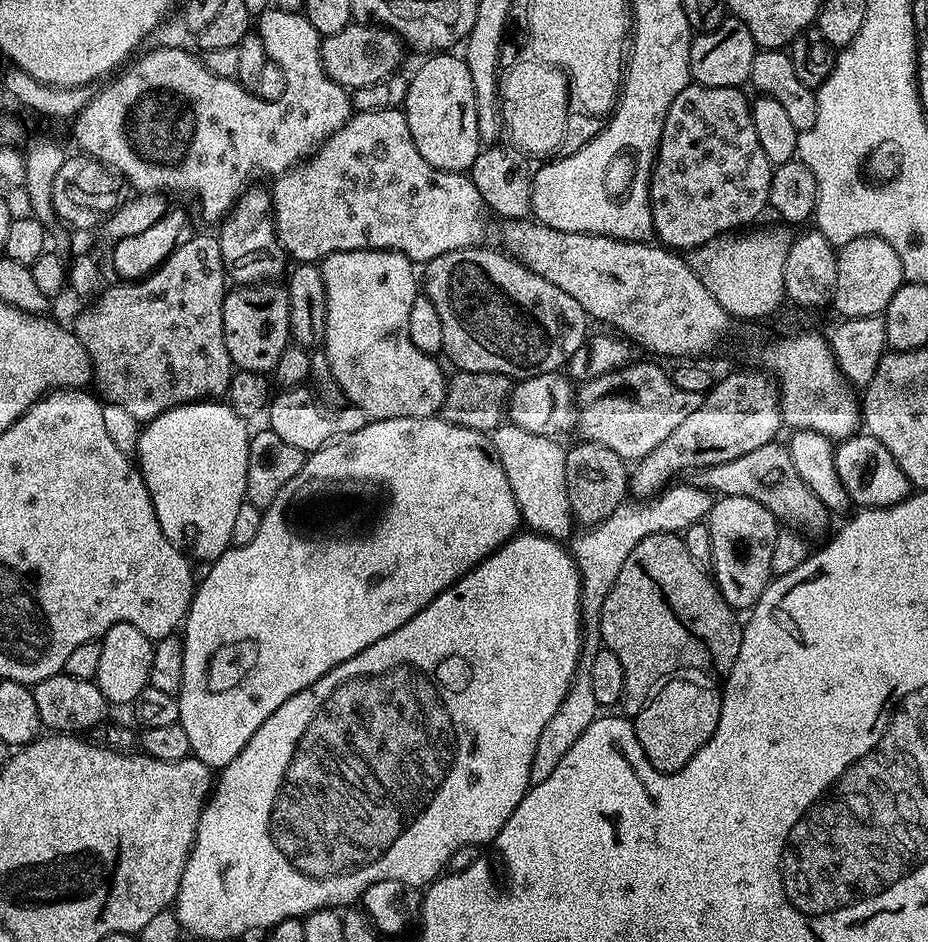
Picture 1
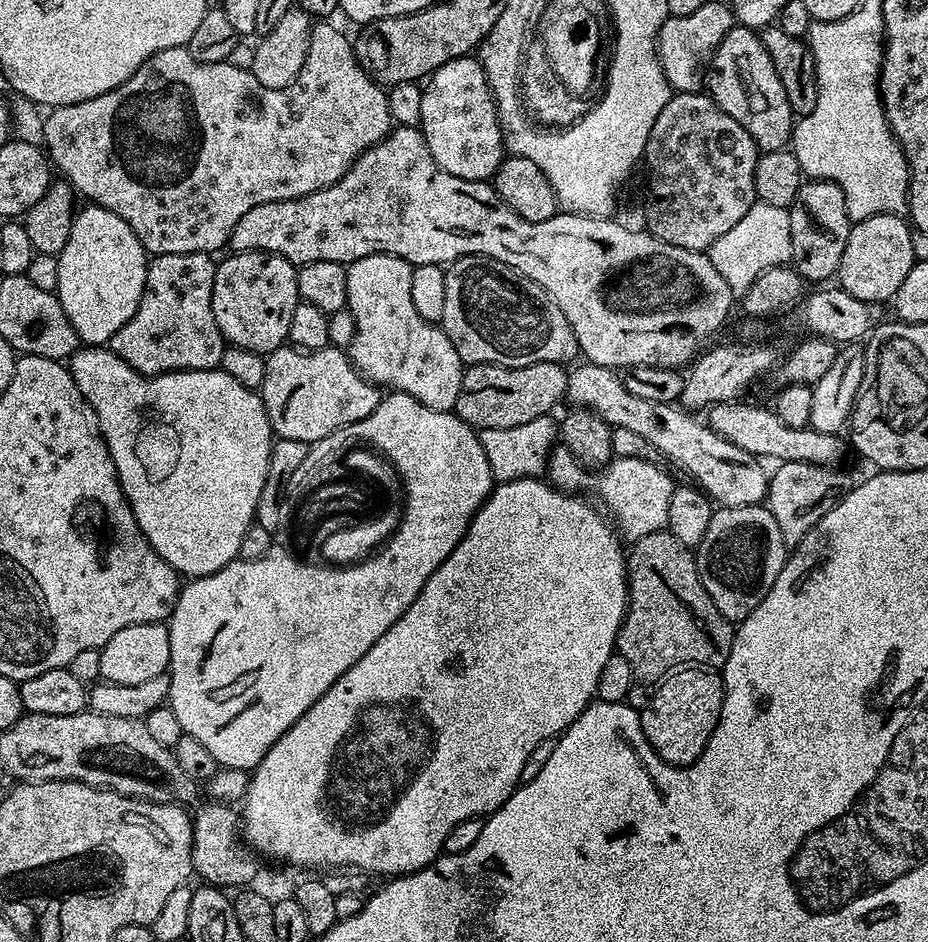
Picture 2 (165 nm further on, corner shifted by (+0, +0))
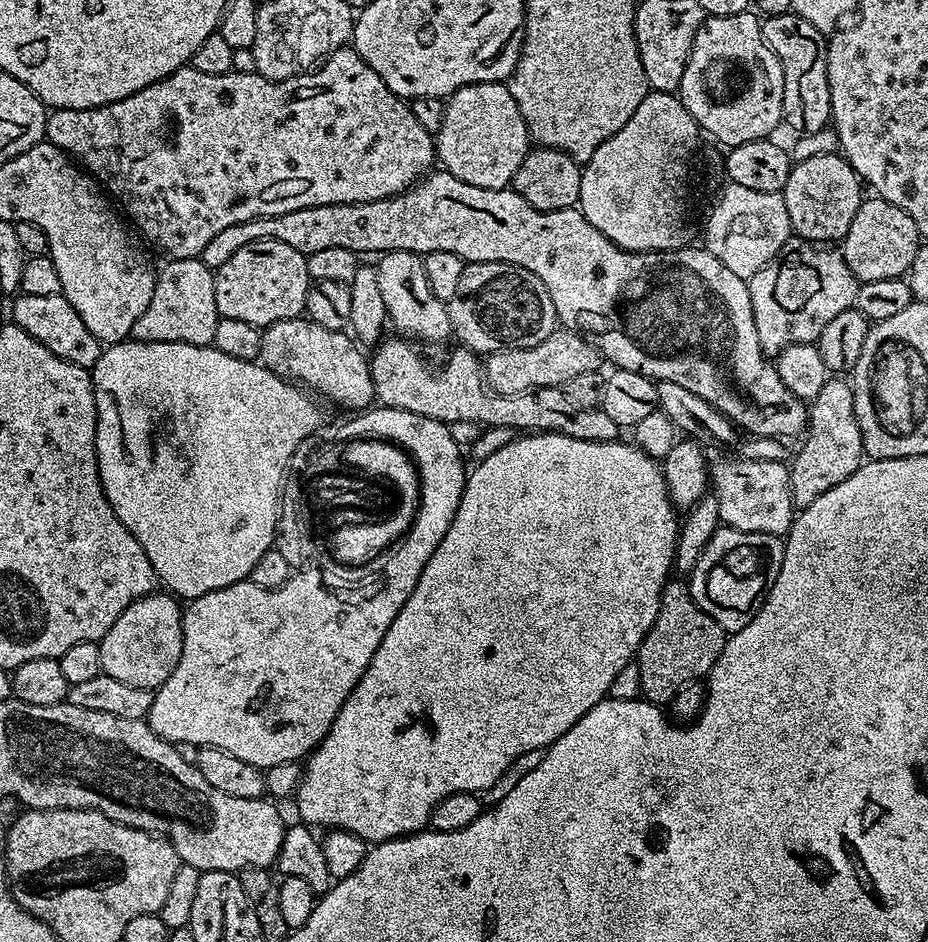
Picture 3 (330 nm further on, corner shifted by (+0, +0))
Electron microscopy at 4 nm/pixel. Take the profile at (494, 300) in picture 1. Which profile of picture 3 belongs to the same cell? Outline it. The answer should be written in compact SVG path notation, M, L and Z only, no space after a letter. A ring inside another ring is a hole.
M502 262L465 263L454 298L446 301L452 336L477 354L491 354L507 348L538 346L558 327L554 302L546 294L542 278L530 270Z

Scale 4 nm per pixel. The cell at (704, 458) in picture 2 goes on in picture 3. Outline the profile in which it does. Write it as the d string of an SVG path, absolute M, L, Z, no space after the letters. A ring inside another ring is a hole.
M715 460L710 464L710 492L718 502L721 525L734 530L783 537L792 529L794 505L789 465L783 460Z

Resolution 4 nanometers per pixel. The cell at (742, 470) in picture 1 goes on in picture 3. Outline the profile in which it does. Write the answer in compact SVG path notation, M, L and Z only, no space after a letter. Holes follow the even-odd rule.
M396 338L400 340L384 340L376 348L376 353L371 353L370 363L372 365L372 381L374 382L374 390L376 391L376 400L379 401L383 407L397 408L398 410L410 410L414 414L422 414L426 418L434 418L435 420L441 420L442 423L450 425L454 422L474 422L481 426L487 426L489 428L506 428L509 430L531 430L533 433L538 432L561 432L567 436L573 436L574 438L582 438L582 442L610 442L617 439L621 435L622 429L619 424L615 424L608 415L604 413L604 409L597 406L595 408L582 408L577 410L573 405L564 397L563 387L559 388L535 388L533 392L519 392L518 394L510 394L509 396L503 396L497 392L493 392L488 386L487 380L484 379L484 366L481 357L477 353L470 351L463 346L456 346L456 349L448 356L448 361L437 370L434 365L427 364L424 361L424 356L419 352L417 345L408 338Z

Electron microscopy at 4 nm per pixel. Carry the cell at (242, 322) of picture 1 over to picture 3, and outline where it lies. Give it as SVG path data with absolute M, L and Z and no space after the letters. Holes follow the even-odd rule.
M255 240L246 246L242 246L242 250L237 250L233 256L222 262L220 268L215 269L214 272L214 306L216 307L216 314L219 318L239 318L242 322L250 322L250 326L258 329L266 329L274 322L282 322L283 320L294 320L305 315L304 307L306 306L306 294L308 293L308 285L310 283L308 278L308 271L306 270L306 262L308 257L304 253L294 250L294 246L286 246L286 242L278 242L277 240Z

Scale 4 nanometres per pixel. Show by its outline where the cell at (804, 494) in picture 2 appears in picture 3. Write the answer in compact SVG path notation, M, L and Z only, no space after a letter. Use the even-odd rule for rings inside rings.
M829 378L822 386L818 398L810 401L808 426L803 440L804 445L797 456L795 453L791 457L788 470L792 502L797 509L810 506L814 498L826 494L826 490L838 486L838 482L846 482L846 478L850 478L850 474L854 474L854 470L865 463L862 430L854 414L854 394L847 379Z

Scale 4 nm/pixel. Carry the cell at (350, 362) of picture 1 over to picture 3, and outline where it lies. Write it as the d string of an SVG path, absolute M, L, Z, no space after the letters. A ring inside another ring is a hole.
M386 252L379 260L380 264L375 265L378 287L382 290L382 302L386 302L391 327L416 342L425 340L428 344L436 344L439 340L449 339L452 323L448 317L448 305L430 290L423 259L414 252Z

